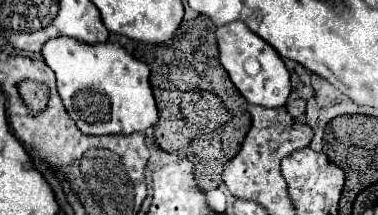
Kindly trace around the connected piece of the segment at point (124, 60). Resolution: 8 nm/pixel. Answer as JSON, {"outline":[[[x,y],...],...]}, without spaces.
{"outline":[[[69,37],[49,39],[43,49],[45,63],[57,75],[57,89],[67,113],[85,135],[131,135],[157,123],[157,107],[149,85],[147,63],[129,55],[119,43],[99,45]]]}

